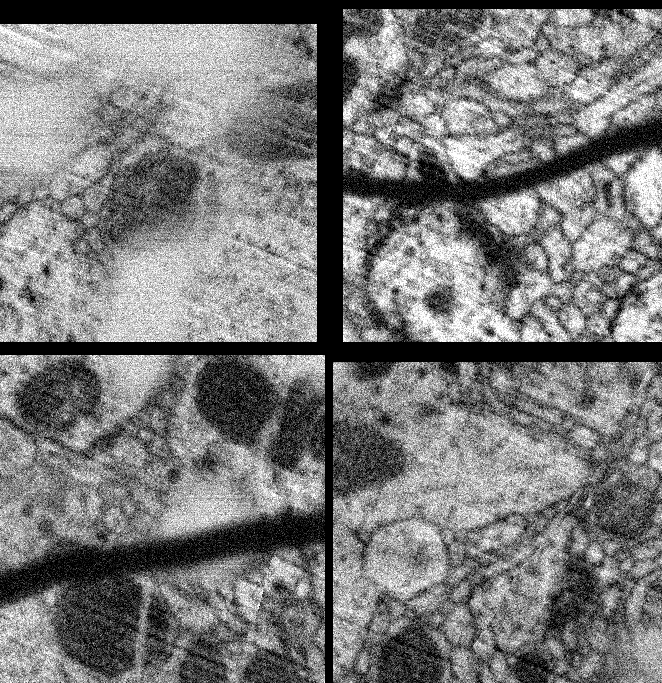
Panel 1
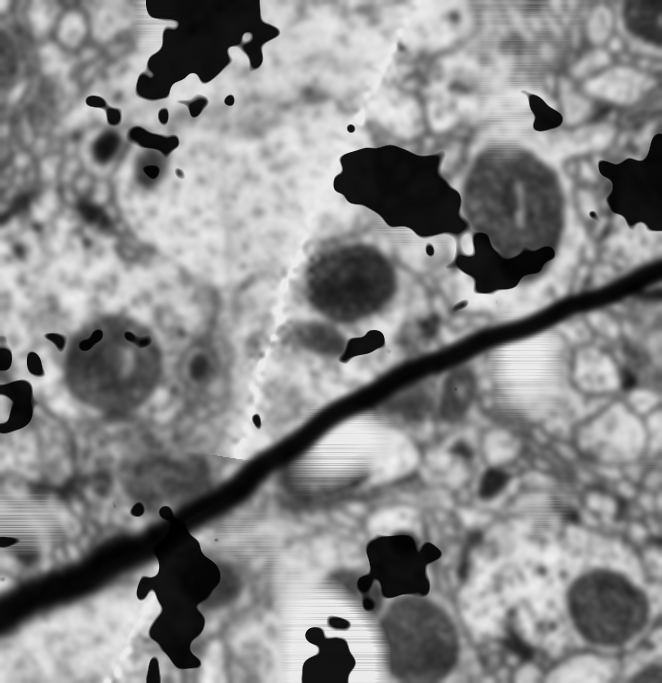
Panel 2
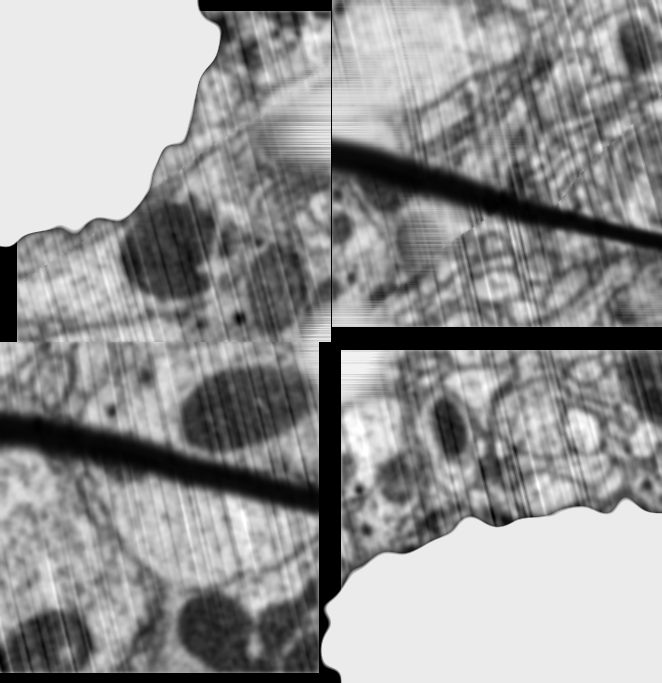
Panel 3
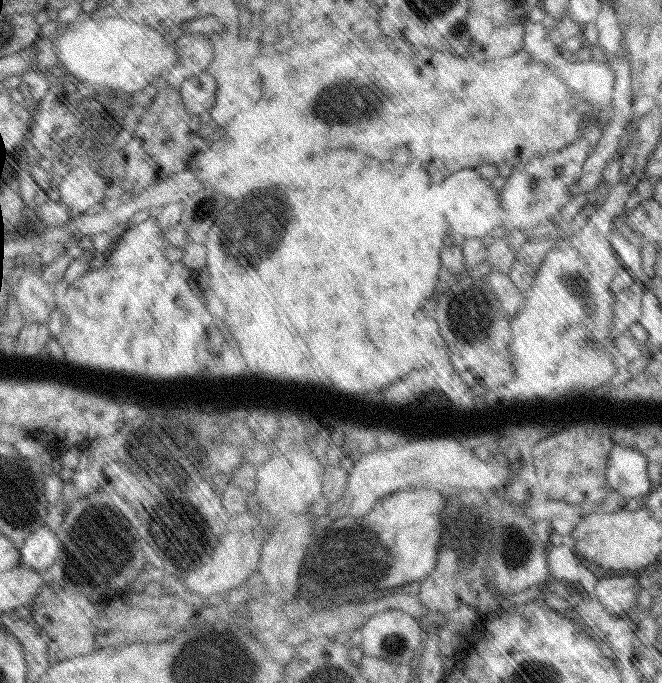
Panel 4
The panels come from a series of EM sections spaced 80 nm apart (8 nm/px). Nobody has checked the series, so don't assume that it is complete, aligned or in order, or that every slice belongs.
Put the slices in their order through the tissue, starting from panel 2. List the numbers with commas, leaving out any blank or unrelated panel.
2, 4, 3, 1

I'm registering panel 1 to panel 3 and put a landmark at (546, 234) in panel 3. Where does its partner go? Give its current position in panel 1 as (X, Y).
(555, 36)

